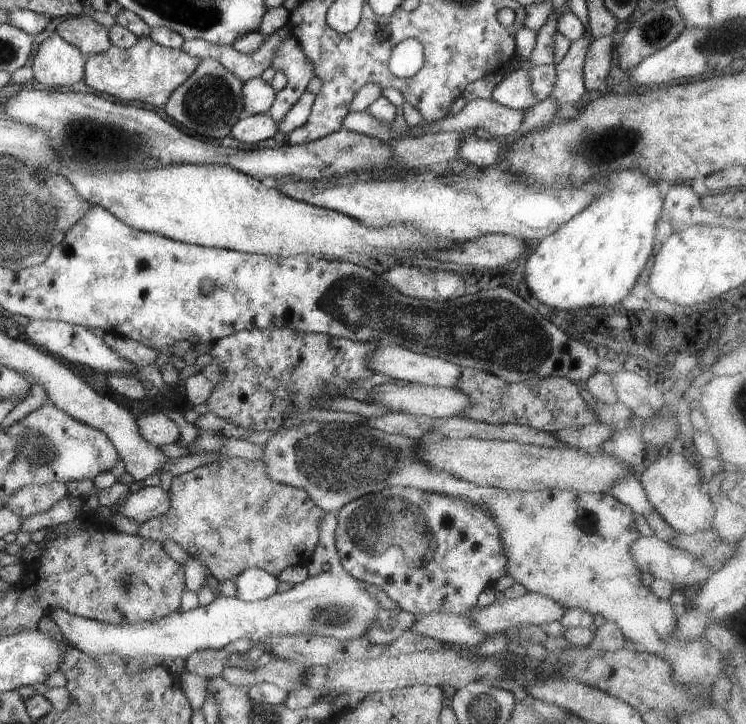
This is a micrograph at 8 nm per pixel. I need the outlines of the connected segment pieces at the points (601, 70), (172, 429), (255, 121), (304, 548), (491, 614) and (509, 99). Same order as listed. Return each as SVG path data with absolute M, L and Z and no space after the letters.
M609 35L589 42L582 67L584 86L587 91L598 89L605 80L611 66L611 51L614 46Z
M161 412L157 414L147 414L136 418L139 428L139 435L146 441L155 444L157 447L178 442L180 438L177 424L167 418Z
M267 112L246 114L231 126L230 136L243 144L255 144L272 138L277 130L277 123L268 116Z
M232 457L229 459L222 458L214 461L213 463L196 467L195 469L173 477L167 492L169 507L165 510L165 512L163 512L162 516L157 516L141 523L139 525L138 536L141 536L143 539L158 541L159 543L166 540L175 542L186 553L189 553L189 555L198 557L207 566L210 574L220 582L225 580L233 582L233 580L241 572L244 572L250 567L259 568L260 570L269 572L271 575L277 576L287 566L306 566L310 562L315 545L318 542L319 522L325 514L325 511L321 511L317 506L315 506L315 504L311 501L311 498L309 498L309 496L305 493L305 490L269 481L264 474L264 465L257 459L246 460L240 457Z
M528 591L517 599L494 600L486 608L474 608L466 613L474 624L485 633L499 633L516 625L534 625L539 628L551 622L558 622L565 608L551 601L547 596Z
M525 62L523 66L511 71L494 88L491 99L499 105L512 110L523 111L537 103L531 93L531 77L527 75L531 63Z

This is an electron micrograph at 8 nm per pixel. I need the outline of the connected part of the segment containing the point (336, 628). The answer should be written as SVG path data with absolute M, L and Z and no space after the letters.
M337 556L331 560L329 570L319 572L315 576L308 576L301 584L293 585L287 592L275 592L272 596L257 601L244 602L235 596L229 598L216 597L206 606L198 606L189 611L174 611L155 621L111 625L102 621L93 621L76 615L68 614L58 607L51 607L47 617L55 624L57 630L63 634L67 643L80 652L91 657L106 653L116 653L125 660L143 658L150 655L157 657L176 657L186 659L192 653L201 649L222 649L223 646L239 638L249 638L253 643L259 643L267 637L280 635L312 635L328 637L345 642L364 636L366 629L378 623L376 615L380 610L377 600L365 588L366 584L352 578L337 562Z

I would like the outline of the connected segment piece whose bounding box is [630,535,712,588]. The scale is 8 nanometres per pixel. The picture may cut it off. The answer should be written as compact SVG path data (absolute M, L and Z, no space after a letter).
M655 535L635 540L631 544L630 554L639 571L684 588L705 582L712 573L712 569L702 564L693 554L673 547Z

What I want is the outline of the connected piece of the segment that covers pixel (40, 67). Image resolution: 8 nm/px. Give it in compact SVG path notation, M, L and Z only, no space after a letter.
M53 33L39 43L35 54L33 54L32 77L47 88L71 86L84 78L84 63L87 58L86 53L82 53L81 50L69 45L56 33Z

